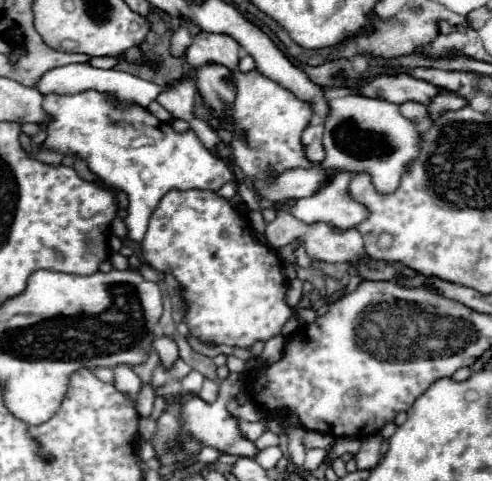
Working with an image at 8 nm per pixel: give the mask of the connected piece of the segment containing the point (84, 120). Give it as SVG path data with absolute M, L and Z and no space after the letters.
M82 91L76 95L44 95L42 109L50 117L48 123L40 123L40 127L46 131L46 139L40 145L40 149L58 151L64 155L80 157L88 163L90 171L102 179L102 183L110 189L124 191L128 195L128 215L124 219L128 227L128 239L142 241L146 233L146 225L154 209L158 207L160 199L172 191L172 189L210 189L218 191L224 183L234 179L232 167L226 159L222 159L216 151L210 151L202 145L202 141L196 137L192 129L178 133L172 129L170 123L162 123L156 119L146 107L134 105L134 103L118 103L110 93L98 93L98 91Z

